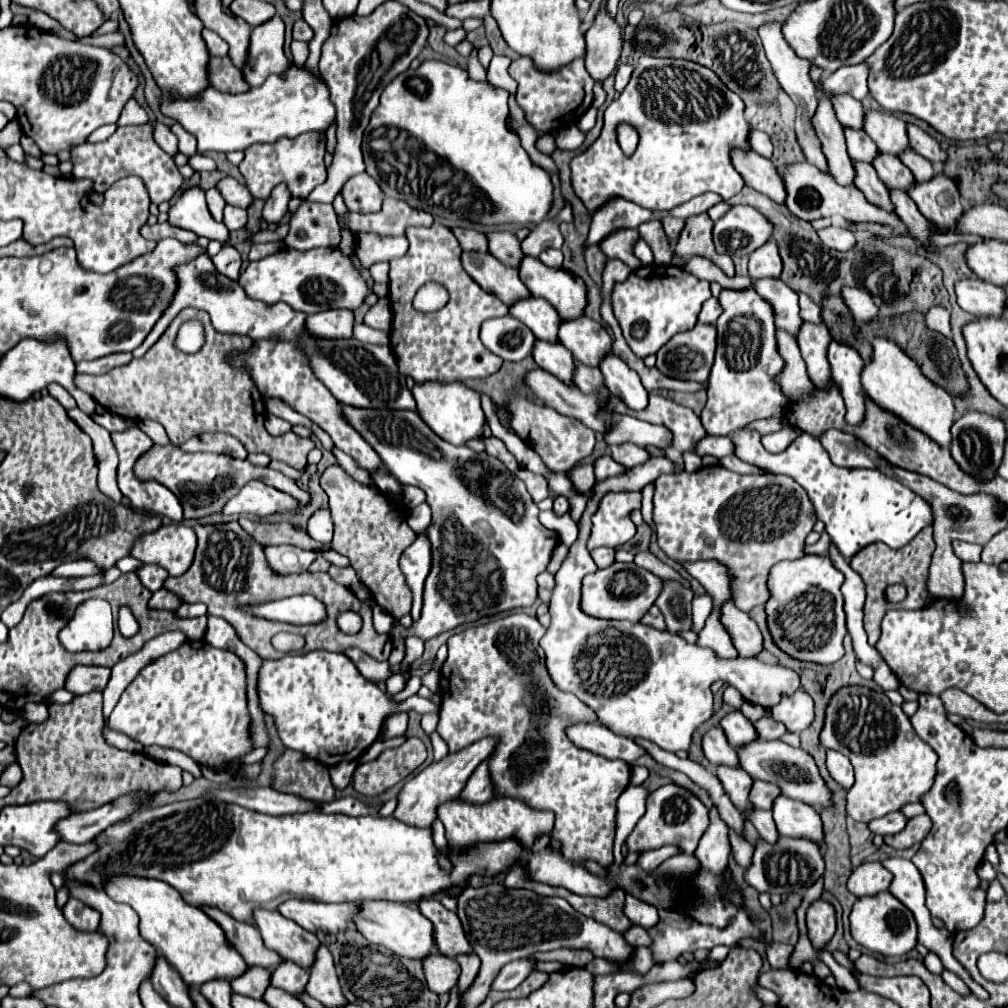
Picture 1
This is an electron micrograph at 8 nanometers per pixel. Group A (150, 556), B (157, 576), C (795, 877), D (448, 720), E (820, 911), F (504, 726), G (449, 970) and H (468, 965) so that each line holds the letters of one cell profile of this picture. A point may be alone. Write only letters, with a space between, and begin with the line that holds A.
A
B
C
D F
E
G
H

